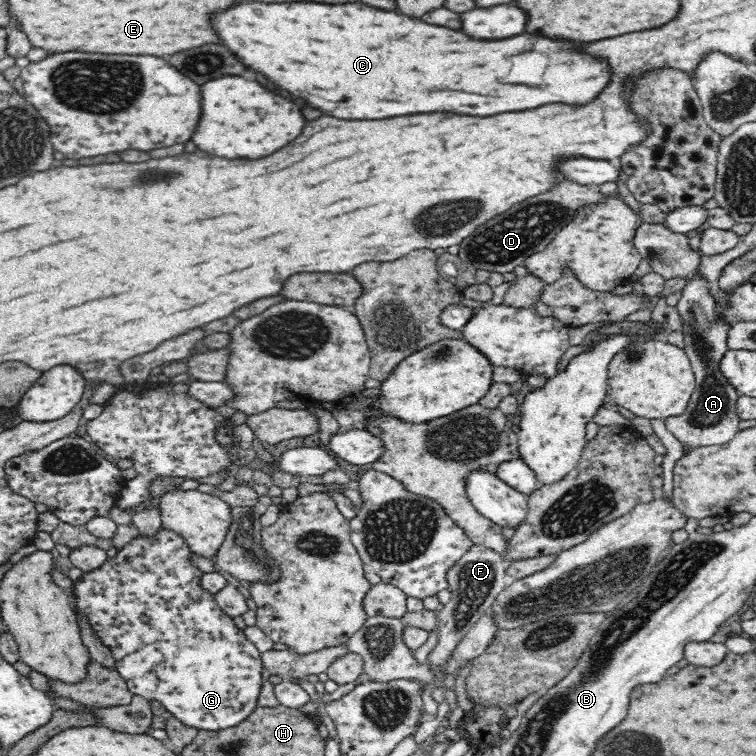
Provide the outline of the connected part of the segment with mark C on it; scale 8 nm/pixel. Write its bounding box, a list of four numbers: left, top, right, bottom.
[210,2,608,120]

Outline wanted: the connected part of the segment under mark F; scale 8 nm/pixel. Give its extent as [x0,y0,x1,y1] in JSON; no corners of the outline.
[427,545,509,672]

